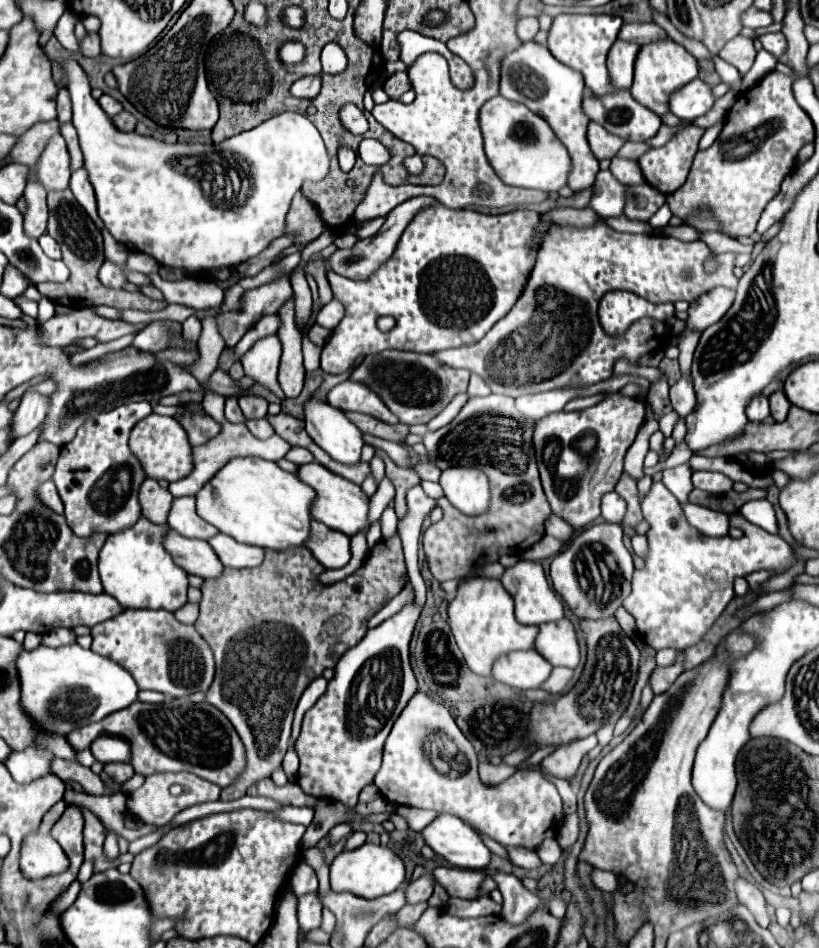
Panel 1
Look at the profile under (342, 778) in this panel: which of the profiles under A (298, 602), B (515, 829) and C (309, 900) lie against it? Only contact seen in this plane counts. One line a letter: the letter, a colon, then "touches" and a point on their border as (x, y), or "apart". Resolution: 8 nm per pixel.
A: touches (351, 647)
B: touches (389, 734)
C: apart

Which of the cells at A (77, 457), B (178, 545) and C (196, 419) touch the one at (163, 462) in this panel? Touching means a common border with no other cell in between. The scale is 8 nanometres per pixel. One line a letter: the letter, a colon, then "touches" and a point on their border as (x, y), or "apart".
A: touches (131, 448)
B: apart
C: touches (185, 431)

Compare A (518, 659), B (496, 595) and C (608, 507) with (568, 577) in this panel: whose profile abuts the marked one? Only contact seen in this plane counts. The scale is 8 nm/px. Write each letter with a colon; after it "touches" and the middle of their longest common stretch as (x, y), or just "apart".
A: apart
B: apart
C: touches (610, 522)

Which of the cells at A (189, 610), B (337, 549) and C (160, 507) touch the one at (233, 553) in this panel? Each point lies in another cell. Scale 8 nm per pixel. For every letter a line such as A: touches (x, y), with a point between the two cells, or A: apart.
A: apart
B: apart
C: apart

